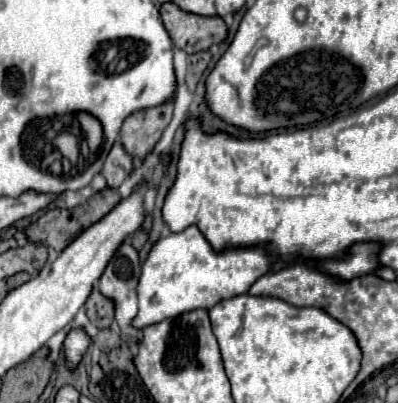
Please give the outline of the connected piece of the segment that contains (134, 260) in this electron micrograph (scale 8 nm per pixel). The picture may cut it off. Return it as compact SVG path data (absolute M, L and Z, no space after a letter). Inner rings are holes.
M123 241L99 279L101 293L115 301L115 317L123 337L137 335L137 329L131 327L131 319L137 315L135 285L139 279L139 271L141 263L135 247L129 241Z

